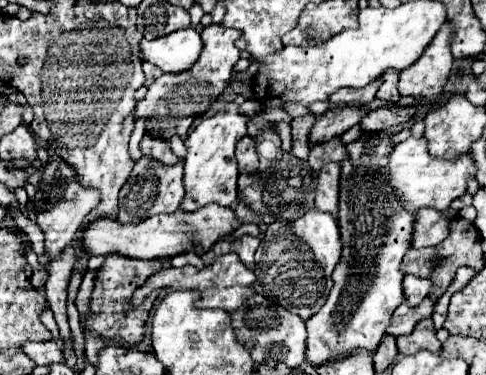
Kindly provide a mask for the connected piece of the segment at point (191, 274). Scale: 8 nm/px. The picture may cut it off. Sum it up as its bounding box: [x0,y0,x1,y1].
[132,253,256,311]

